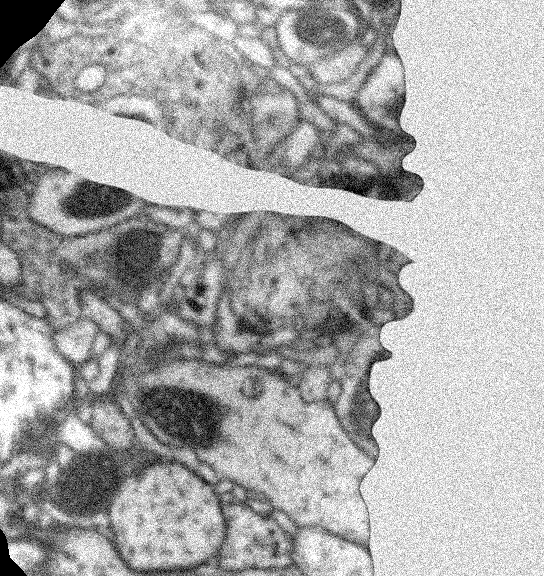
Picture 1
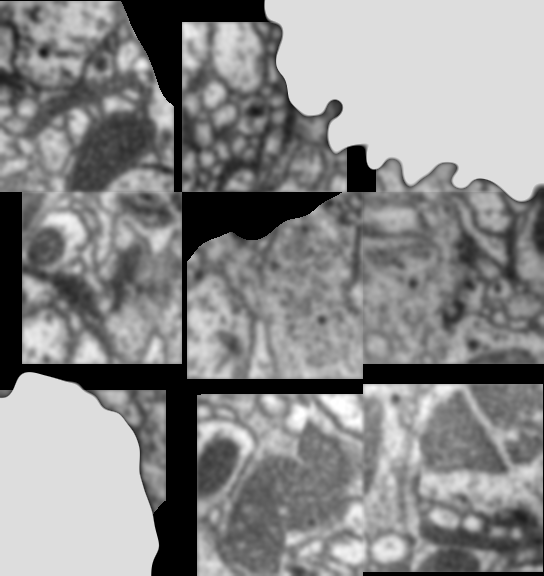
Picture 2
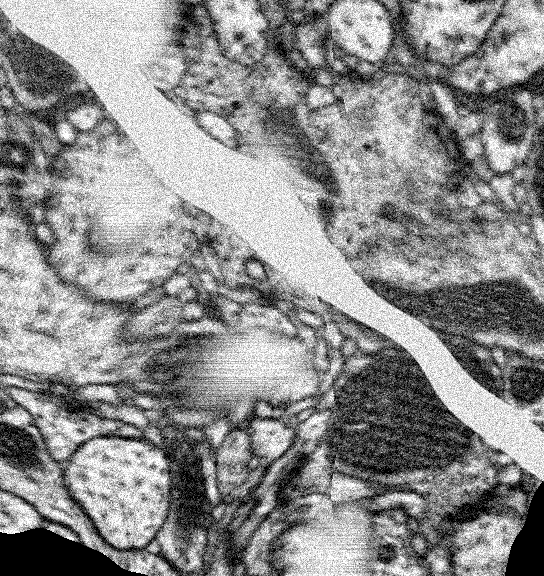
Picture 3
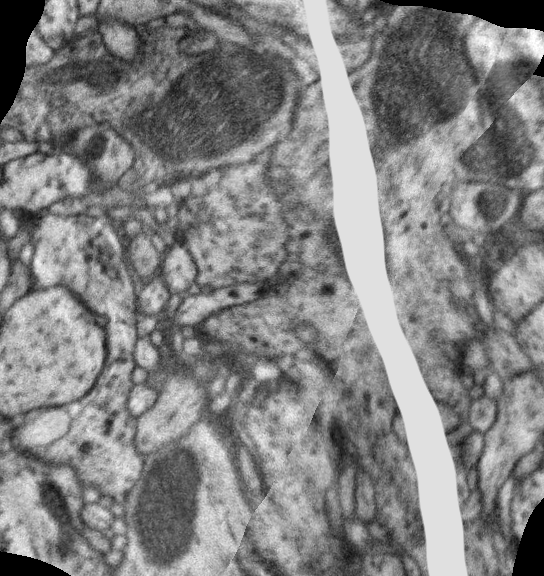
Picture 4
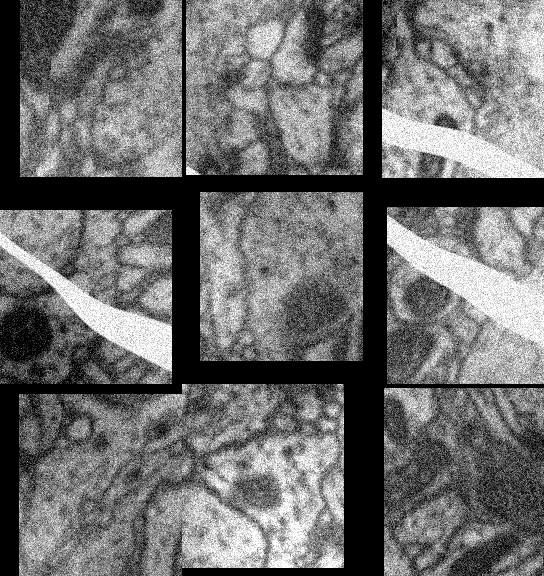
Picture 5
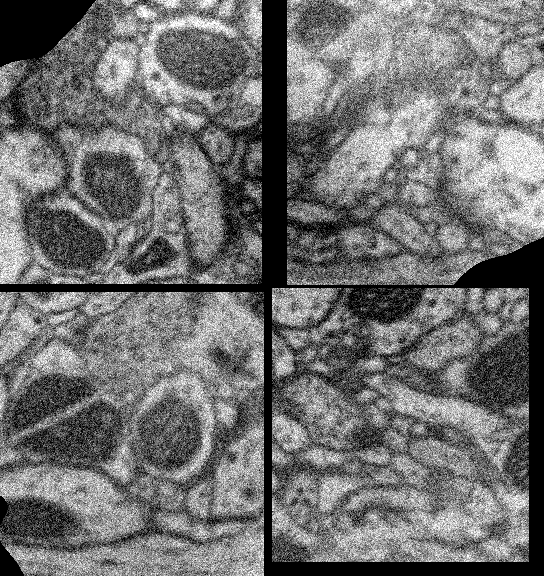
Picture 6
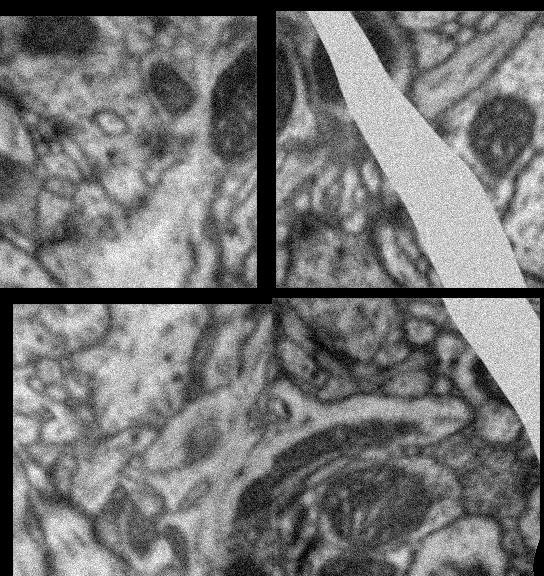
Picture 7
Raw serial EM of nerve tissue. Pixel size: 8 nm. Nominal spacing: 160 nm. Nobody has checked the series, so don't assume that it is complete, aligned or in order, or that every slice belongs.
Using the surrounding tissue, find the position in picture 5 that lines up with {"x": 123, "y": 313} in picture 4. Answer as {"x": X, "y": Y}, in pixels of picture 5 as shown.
{"x": 96, "y": 278}

